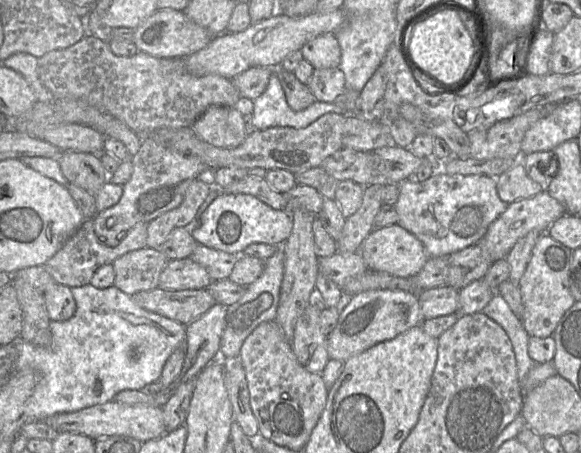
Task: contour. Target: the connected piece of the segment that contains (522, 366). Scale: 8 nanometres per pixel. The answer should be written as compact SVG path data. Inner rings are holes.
M496 293L493 296L491 301L487 304L487 306L481 312L485 314L487 317L489 317L490 319L492 319L493 321L495 321L497 324L499 324L508 335L513 346L513 351L515 354L516 365L517 365L518 378L521 385L521 382L524 380L524 378L526 377L530 369L536 363L530 358L528 354L528 345L529 345L530 336L525 331L520 317L517 317L512 312L507 302L498 293Z

